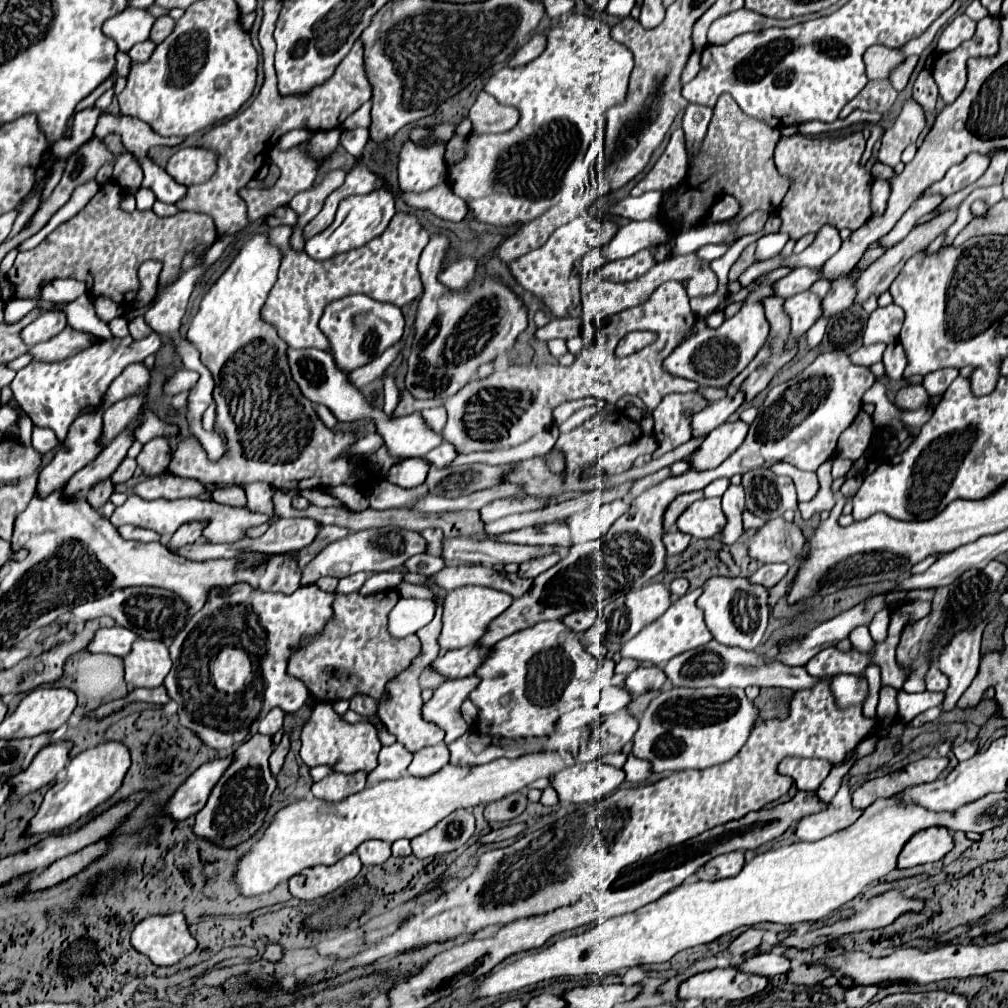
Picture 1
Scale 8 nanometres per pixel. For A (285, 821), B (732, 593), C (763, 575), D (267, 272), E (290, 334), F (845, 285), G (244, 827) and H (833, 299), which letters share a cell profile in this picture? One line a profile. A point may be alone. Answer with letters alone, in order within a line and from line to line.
A
B
C
D
E
F H
G

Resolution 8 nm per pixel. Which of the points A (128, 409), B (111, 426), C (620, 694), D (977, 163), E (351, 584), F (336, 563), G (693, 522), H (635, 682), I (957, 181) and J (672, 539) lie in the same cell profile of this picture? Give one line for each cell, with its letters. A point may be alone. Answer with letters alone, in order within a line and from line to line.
A B
C
D I
E
F
G
H
J

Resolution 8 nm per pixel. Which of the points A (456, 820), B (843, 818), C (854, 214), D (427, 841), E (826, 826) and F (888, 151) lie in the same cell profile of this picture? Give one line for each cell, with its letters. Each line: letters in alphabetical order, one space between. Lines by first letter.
A D
B E
C
F

